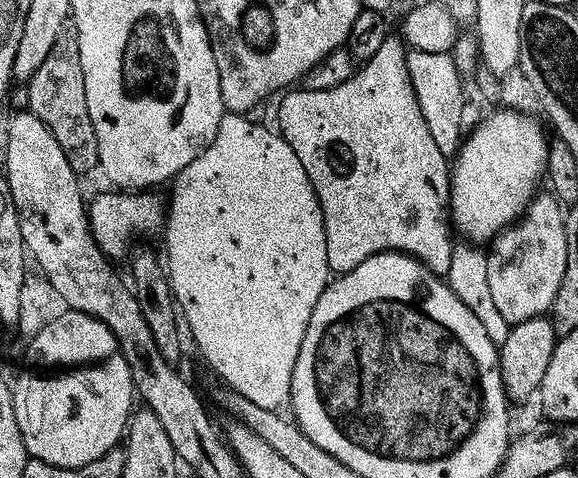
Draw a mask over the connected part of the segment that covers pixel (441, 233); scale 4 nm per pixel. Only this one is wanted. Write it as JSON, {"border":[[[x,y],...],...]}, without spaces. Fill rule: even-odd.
{"border":[[[388,36],[384,46],[344,83],[325,91],[292,88],[280,100],[278,133],[294,148],[294,156],[302,160],[302,168],[306,168],[306,176],[310,176],[320,201],[329,271],[339,276],[358,268],[370,256],[399,252],[418,259],[431,274],[447,276],[454,245],[454,239],[448,235],[450,162],[442,148],[434,144],[422,108],[418,108],[401,39]]]}

